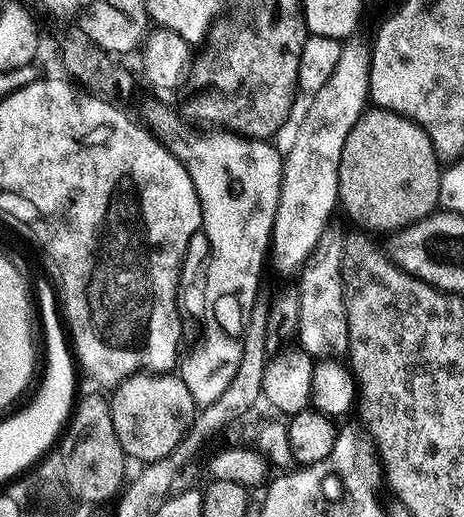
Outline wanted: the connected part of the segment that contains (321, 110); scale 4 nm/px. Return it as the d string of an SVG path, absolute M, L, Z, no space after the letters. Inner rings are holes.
M349 40L342 45L339 64L335 64L331 80L308 99L309 107L297 126L297 135L289 151L286 149L283 154L281 191L271 243L271 266L273 264L281 274L300 271L334 217L333 209L336 211L339 206L337 189L343 144L347 144L347 132L355 128L355 120L365 113L370 101L371 46L369 42L357 41Z

